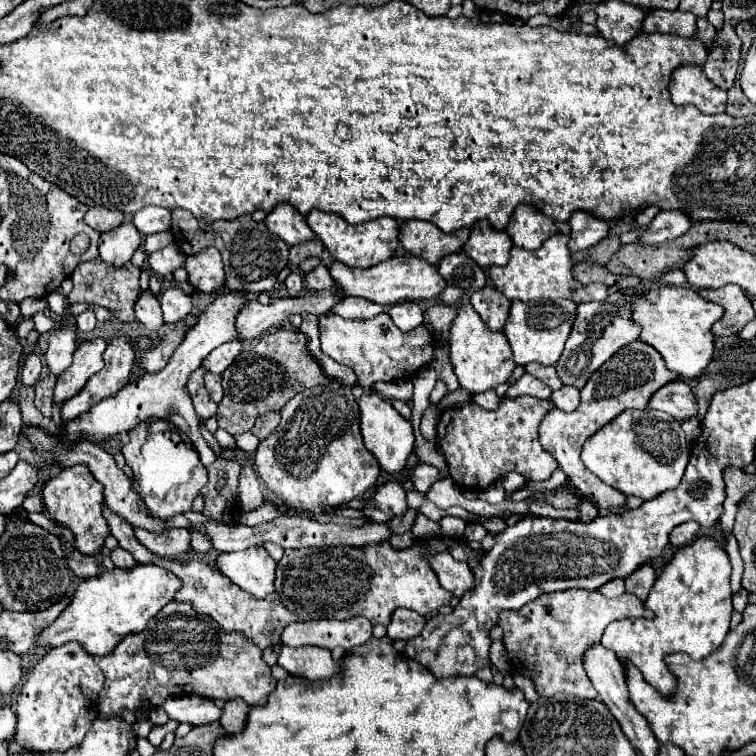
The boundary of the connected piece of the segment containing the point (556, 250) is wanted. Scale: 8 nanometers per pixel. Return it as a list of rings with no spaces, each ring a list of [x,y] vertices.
[[[553,235],[543,243],[539,251],[525,251],[519,247],[511,249],[511,259],[505,267],[491,267],[489,277],[495,285],[495,289],[503,295],[507,295],[511,301],[519,299],[523,303],[533,301],[533,299],[557,299],[557,297],[567,297],[573,299],[575,303],[589,303],[589,301],[603,301],[607,297],[607,285],[581,285],[573,279],[571,275],[571,255],[567,249],[567,235]]]

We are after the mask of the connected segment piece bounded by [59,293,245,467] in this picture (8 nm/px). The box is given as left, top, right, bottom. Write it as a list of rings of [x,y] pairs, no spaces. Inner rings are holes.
[[[223,293],[219,295],[201,315],[199,315],[199,321],[197,325],[187,333],[187,337],[183,339],[183,343],[177,347],[177,351],[173,353],[173,357],[169,359],[169,363],[165,365],[165,369],[157,371],[157,373],[145,373],[139,381],[123,387],[119,393],[111,395],[109,399],[103,399],[99,401],[97,405],[93,405],[87,413],[71,419],[71,421],[65,421],[63,423],[63,429],[59,433],[59,439],[61,439],[61,445],[63,447],[75,447],[81,439],[105,439],[105,437],[115,437],[115,435],[121,435],[125,431],[131,431],[137,423],[141,423],[143,419],[149,419],[149,417],[159,417],[159,419],[165,419],[173,425],[177,425],[191,441],[193,445],[197,447],[197,453],[201,457],[201,463],[205,467],[209,467],[211,463],[217,461],[217,455],[215,451],[209,447],[209,443],[203,439],[203,435],[199,433],[199,423],[197,423],[197,417],[195,417],[195,409],[193,409],[193,403],[185,391],[185,383],[189,379],[189,375],[201,367],[203,359],[219,345],[227,343],[227,341],[233,341],[237,335],[235,335],[235,329],[233,329],[233,323],[235,323],[235,315],[237,315],[237,309],[241,309],[241,305],[245,303],[245,295],[235,295],[235,293]]]

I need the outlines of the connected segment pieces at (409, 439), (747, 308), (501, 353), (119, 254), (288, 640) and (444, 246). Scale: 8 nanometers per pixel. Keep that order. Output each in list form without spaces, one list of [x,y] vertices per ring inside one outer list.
[[[363,395],[363,399],[359,399],[359,407],[363,407],[363,441],[365,447],[377,457],[379,465],[383,471],[387,473],[399,473],[405,465],[405,459],[409,457],[409,453],[413,451],[415,445],[415,433],[411,427],[411,421],[407,421],[405,417],[401,417],[389,401],[375,397],[375,395]]]
[[[721,287],[721,289],[699,289],[701,297],[721,305],[725,309],[725,315],[721,321],[717,321],[713,325],[713,331],[717,337],[725,337],[725,335],[737,335],[753,317],[753,305],[749,301],[749,297],[745,295],[745,291],[741,291],[741,287]]]
[[[461,305],[459,307],[459,315],[451,325],[451,363],[453,363],[453,371],[459,379],[459,385],[463,389],[467,389],[469,393],[477,395],[477,393],[485,393],[487,389],[495,389],[501,383],[507,383],[509,377],[513,375],[515,369],[515,361],[513,361],[513,353],[511,347],[505,339],[505,335],[501,331],[491,331],[481,317],[477,315],[477,311],[473,311],[471,305]]]
[[[123,223],[121,227],[101,235],[99,253],[107,265],[123,267],[131,261],[133,253],[141,247],[141,233],[133,223]]]
[[[353,617],[347,621],[337,619],[317,619],[317,621],[297,621],[283,629],[283,643],[289,647],[317,645],[325,649],[341,647],[349,651],[355,645],[369,641],[373,635],[373,625],[365,617]]]
[[[403,221],[399,229],[399,241],[405,251],[433,265],[437,265],[445,255],[461,251],[467,239],[469,229],[445,233],[429,221]]]

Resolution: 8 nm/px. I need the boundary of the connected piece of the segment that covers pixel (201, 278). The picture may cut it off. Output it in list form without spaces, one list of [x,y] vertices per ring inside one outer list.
[[[207,247],[197,255],[185,259],[185,269],[189,275],[189,283],[199,293],[213,293],[223,287],[225,273],[221,263],[221,253],[217,247]]]

